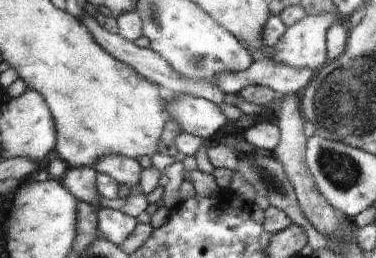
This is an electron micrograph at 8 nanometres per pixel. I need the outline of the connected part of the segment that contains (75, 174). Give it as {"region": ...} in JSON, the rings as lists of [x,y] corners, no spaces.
{"region":[[[68,168],[60,180],[77,201],[98,209],[101,196],[97,191],[96,174],[94,168]]]}

